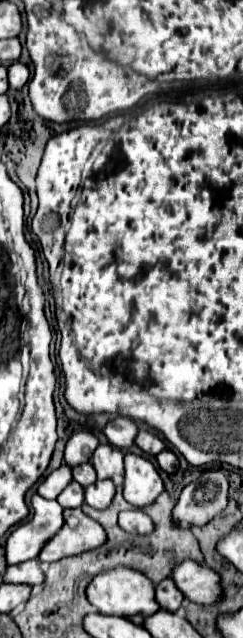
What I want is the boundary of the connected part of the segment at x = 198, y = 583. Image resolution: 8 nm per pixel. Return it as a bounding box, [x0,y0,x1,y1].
[172,558,220,604]

